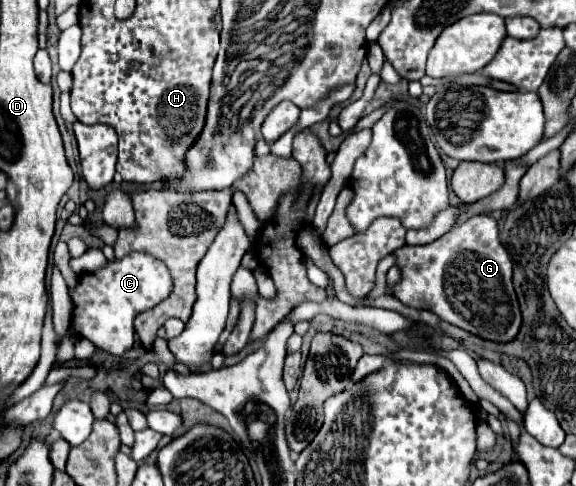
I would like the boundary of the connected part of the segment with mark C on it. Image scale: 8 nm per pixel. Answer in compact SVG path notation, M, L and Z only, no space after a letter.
M140 252L126 254L126 258L108 262L106 268L94 274L80 276L78 286L70 290L74 302L72 324L94 346L114 356L124 356L134 346L134 314L150 308L150 302L152 306L162 302L170 294L170 288L170 272L160 260Z

